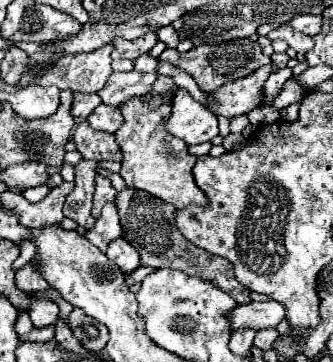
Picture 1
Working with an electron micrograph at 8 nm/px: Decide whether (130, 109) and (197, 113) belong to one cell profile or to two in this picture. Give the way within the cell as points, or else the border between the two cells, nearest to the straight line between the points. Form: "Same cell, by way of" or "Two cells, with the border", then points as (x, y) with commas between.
Two cells, with the border (175, 89), (176, 94), (173, 96), (171, 103), (172, 114), (169, 119), (166, 119), (166, 129), (169, 134), (185, 141), (188, 146)

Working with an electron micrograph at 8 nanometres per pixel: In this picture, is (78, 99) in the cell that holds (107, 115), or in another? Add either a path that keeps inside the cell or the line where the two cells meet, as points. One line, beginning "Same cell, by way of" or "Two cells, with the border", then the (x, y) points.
Two cells, with the border (86, 121), (89, 114), (102, 103)

